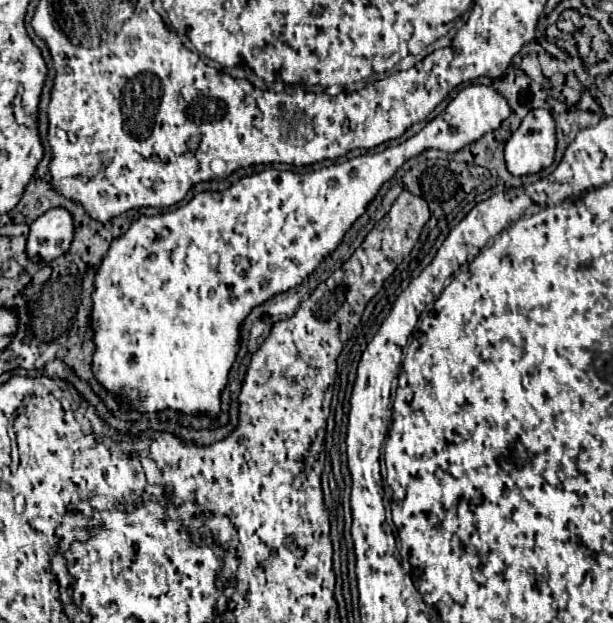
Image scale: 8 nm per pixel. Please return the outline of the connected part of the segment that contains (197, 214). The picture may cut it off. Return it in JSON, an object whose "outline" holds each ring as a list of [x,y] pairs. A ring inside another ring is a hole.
{"outline":[[[467,85],[447,105],[445,113],[427,123],[425,129],[381,153],[353,157],[311,173],[265,169],[263,173],[243,177],[225,191],[199,193],[189,203],[169,213],[155,217],[141,215],[125,235],[111,241],[109,251],[95,271],[89,321],[95,343],[91,369],[97,383],[101,383],[107,393],[115,395],[123,407],[131,407],[139,413],[171,409],[185,415],[201,413],[215,419],[221,413],[221,393],[227,375],[241,347],[241,325],[251,309],[263,305],[277,293],[297,287],[311,275],[315,267],[337,249],[345,231],[365,213],[381,185],[389,181],[407,159],[427,149],[455,153],[479,141],[485,133],[499,129],[509,113],[509,103],[493,87]]]}

